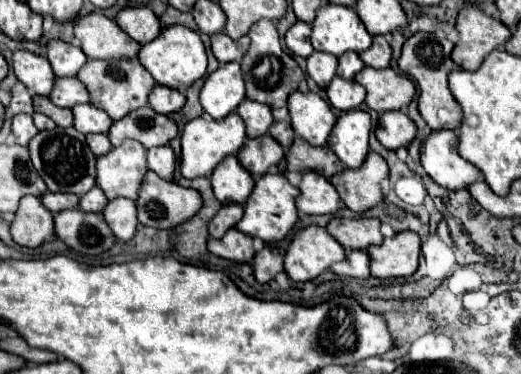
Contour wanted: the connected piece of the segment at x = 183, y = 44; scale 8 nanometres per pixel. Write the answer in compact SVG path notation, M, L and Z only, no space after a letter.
M168 26L148 44L142 46L138 54L140 64L152 74L152 78L162 86L172 86L176 90L192 86L206 74L206 48L198 36L198 32L190 30L188 26Z

